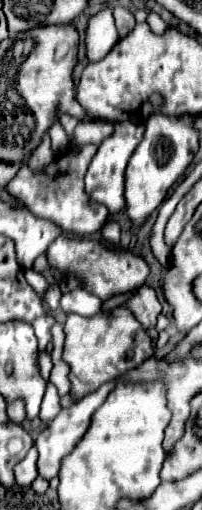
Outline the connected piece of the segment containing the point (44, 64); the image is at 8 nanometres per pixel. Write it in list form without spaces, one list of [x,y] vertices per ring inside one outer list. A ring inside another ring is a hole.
[[[69,22],[63,26],[43,26],[29,30],[27,38],[33,38],[35,48],[19,68],[17,86],[19,96],[23,96],[23,104],[27,104],[27,108],[31,108],[31,116],[35,116],[35,132],[31,132],[31,140],[27,140],[27,148],[31,148],[33,152],[41,144],[49,126],[57,122],[61,114],[69,114],[77,120],[83,118],[83,108],[77,104],[73,80],[73,68],[77,64],[79,52],[79,30]]]

